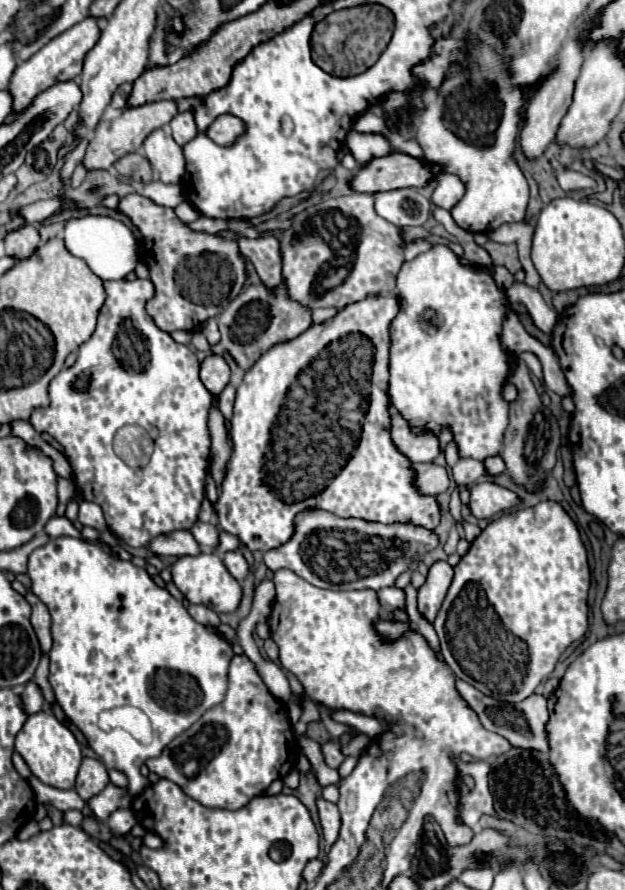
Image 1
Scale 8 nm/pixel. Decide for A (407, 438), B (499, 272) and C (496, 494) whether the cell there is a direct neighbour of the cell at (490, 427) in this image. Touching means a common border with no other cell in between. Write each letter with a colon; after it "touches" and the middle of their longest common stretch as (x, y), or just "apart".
A: touches (409, 422)
B: touches (495, 283)
C: apart

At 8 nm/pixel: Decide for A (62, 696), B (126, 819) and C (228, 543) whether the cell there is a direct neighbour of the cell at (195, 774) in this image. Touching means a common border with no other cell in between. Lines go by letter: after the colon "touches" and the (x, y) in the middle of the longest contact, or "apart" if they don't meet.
A: touches (200, 717)
B: apart
C: apart

